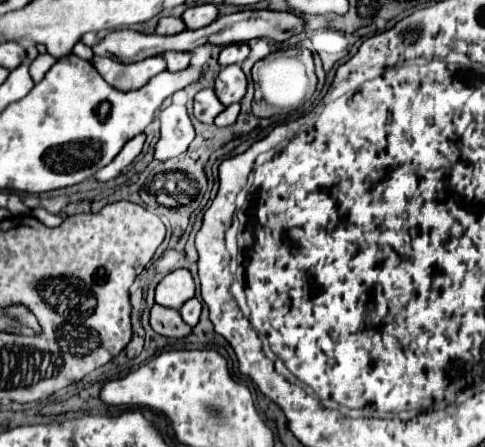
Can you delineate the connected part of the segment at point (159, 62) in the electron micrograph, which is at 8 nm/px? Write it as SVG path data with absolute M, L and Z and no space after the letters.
M161 55L143 59L139 63L131 63L125 65L117 59L109 59L109 57L93 57L91 63L95 65L95 69L101 73L101 77L121 89L121 91L131 91L131 89L139 89L143 87L155 73L161 73L165 69L165 59Z

